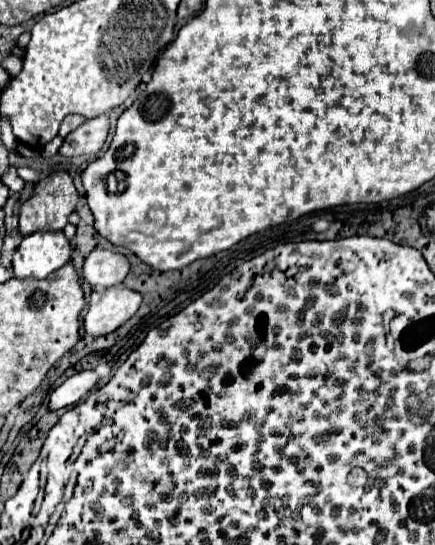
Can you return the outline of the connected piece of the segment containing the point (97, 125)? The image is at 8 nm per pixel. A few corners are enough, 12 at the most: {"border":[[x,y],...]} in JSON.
{"border":[[109,117],[87,119],[61,145],[63,157],[95,155]]}

